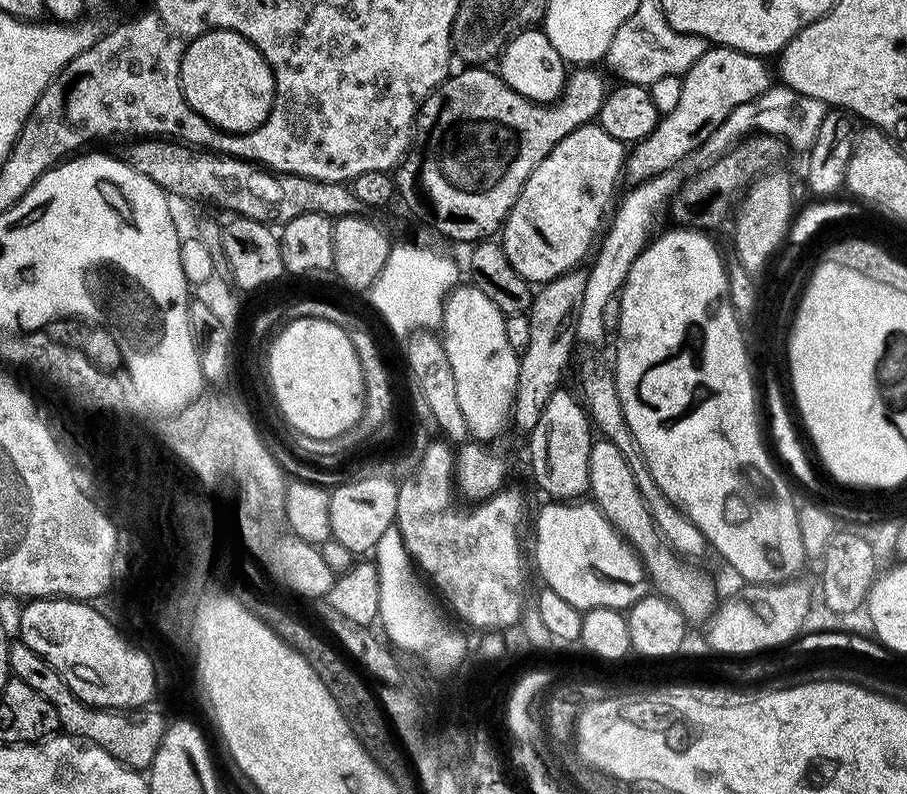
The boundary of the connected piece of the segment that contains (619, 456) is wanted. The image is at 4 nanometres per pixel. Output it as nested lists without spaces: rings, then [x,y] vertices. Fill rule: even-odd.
[[[603,438],[593,439],[590,446],[590,486],[588,490],[591,503],[595,504],[598,510],[602,510],[604,517],[616,527],[617,532],[635,549],[643,564],[644,571],[648,574],[651,587],[659,595],[670,601],[683,614],[685,621],[707,621],[718,607],[716,588],[712,585],[711,578],[703,576],[696,569],[699,567],[693,566],[684,557],[672,551],[670,545],[664,541],[660,531],[656,528],[656,524],[652,521],[652,516],[648,513],[648,507],[644,504],[642,494],[638,490],[638,482],[634,482],[634,470],[630,470],[630,462],[626,458],[626,454],[622,454],[622,450],[618,450],[618,446],[614,446],[614,442]]]

